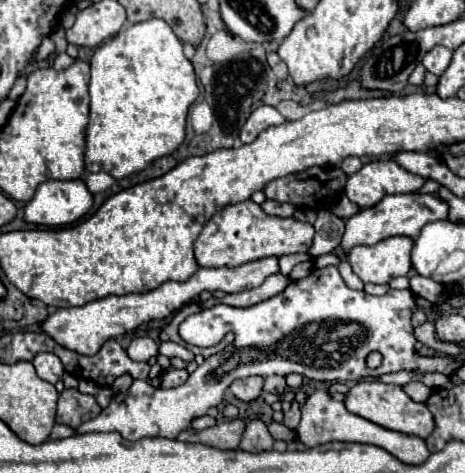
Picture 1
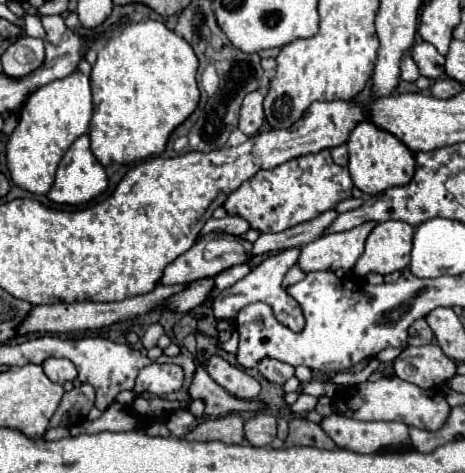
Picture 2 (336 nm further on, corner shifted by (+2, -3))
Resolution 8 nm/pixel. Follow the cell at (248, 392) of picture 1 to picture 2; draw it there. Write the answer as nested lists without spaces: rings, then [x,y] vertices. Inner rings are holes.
[[[218,355],[208,359],[206,371],[218,385],[222,385],[228,393],[240,399],[256,399],[260,393],[260,383],[252,375],[248,375],[244,369],[230,365],[226,359]]]

